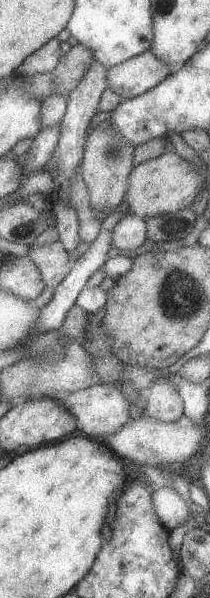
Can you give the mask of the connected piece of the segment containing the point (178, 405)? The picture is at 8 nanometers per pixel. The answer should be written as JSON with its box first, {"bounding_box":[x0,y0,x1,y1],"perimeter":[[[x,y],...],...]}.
{"bounding_box":[144,380,184,423],"perimeter":[[[166,380],[152,382],[146,390],[144,415],[169,423],[178,420],[184,412],[184,404],[175,386]]]}

